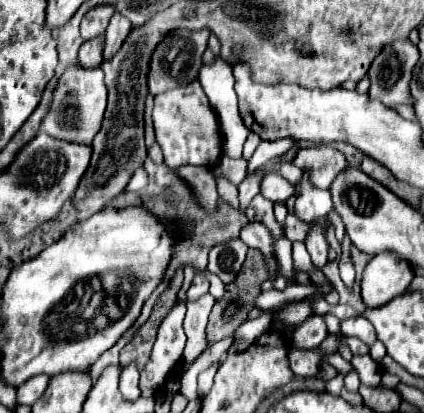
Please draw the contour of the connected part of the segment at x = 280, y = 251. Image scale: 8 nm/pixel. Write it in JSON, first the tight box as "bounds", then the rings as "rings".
{"bounds":[273,240,293,278],"rings":[[[275,240],[273,242],[273,254],[281,266],[281,274],[285,278],[291,278],[293,260],[291,260],[291,242],[289,240]]]}

